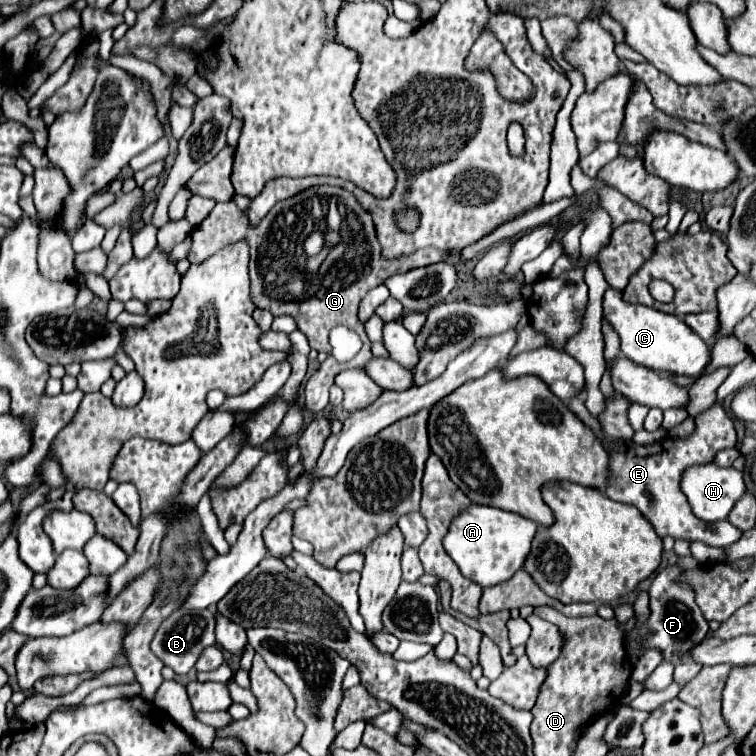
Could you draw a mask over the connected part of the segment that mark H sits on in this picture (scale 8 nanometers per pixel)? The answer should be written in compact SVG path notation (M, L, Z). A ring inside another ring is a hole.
M706 463L706 465L698 465L698 467L690 467L684 477L682 477L682 491L688 497L688 503L692 507L692 513L704 521L704 523L716 523L716 521L724 521L728 519L730 511L734 509L736 501L746 493L744 481L742 481L742 473L728 467L714 467L714 463Z

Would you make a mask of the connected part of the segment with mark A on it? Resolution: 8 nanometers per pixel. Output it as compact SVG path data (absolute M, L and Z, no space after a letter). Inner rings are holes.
M472 503L466 511L452 519L442 545L452 561L460 567L464 577L480 583L480 587L490 587L510 579L510 575L522 567L526 551L530 551L530 541L536 533L536 527L538 525L534 521L516 513Z

